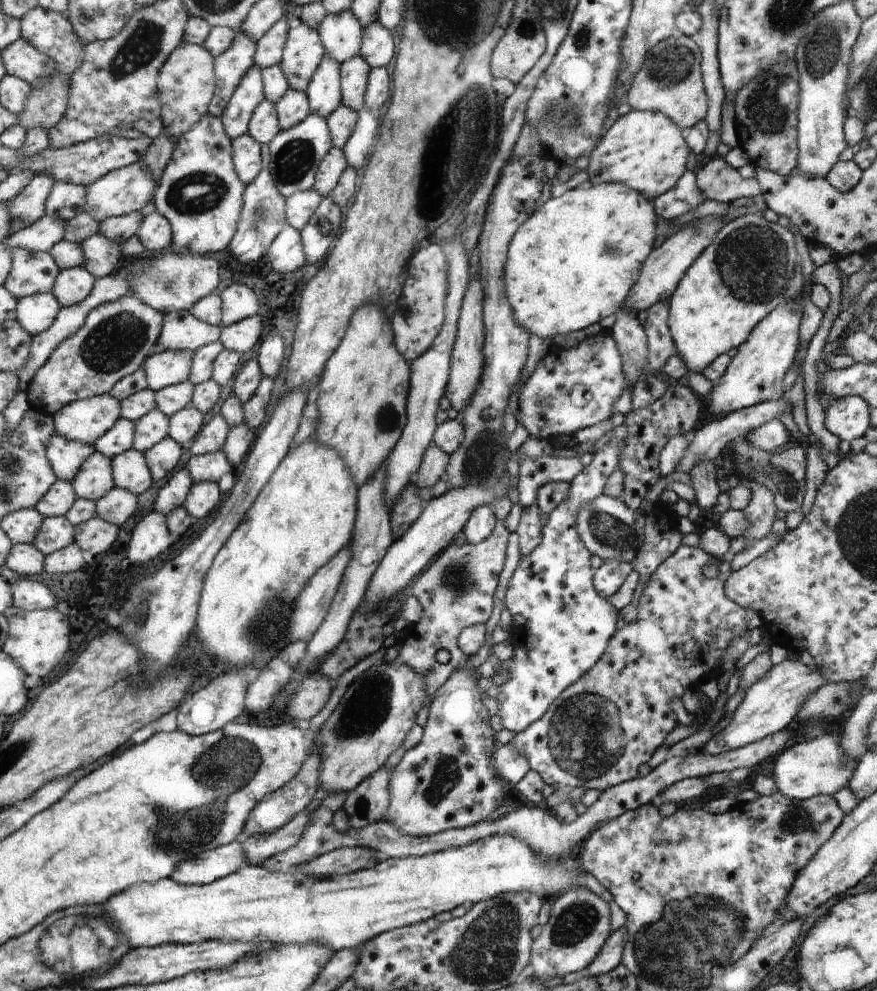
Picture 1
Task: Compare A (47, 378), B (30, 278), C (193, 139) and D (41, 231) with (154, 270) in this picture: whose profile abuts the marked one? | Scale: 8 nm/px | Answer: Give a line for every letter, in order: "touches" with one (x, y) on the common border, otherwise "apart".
A: touches (146, 303)
B: apart
C: touches (181, 254)
D: apart

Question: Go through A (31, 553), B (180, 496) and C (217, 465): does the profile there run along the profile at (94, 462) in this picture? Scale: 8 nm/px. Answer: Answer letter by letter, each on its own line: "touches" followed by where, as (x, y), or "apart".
A: apart
B: apart
C: apart

